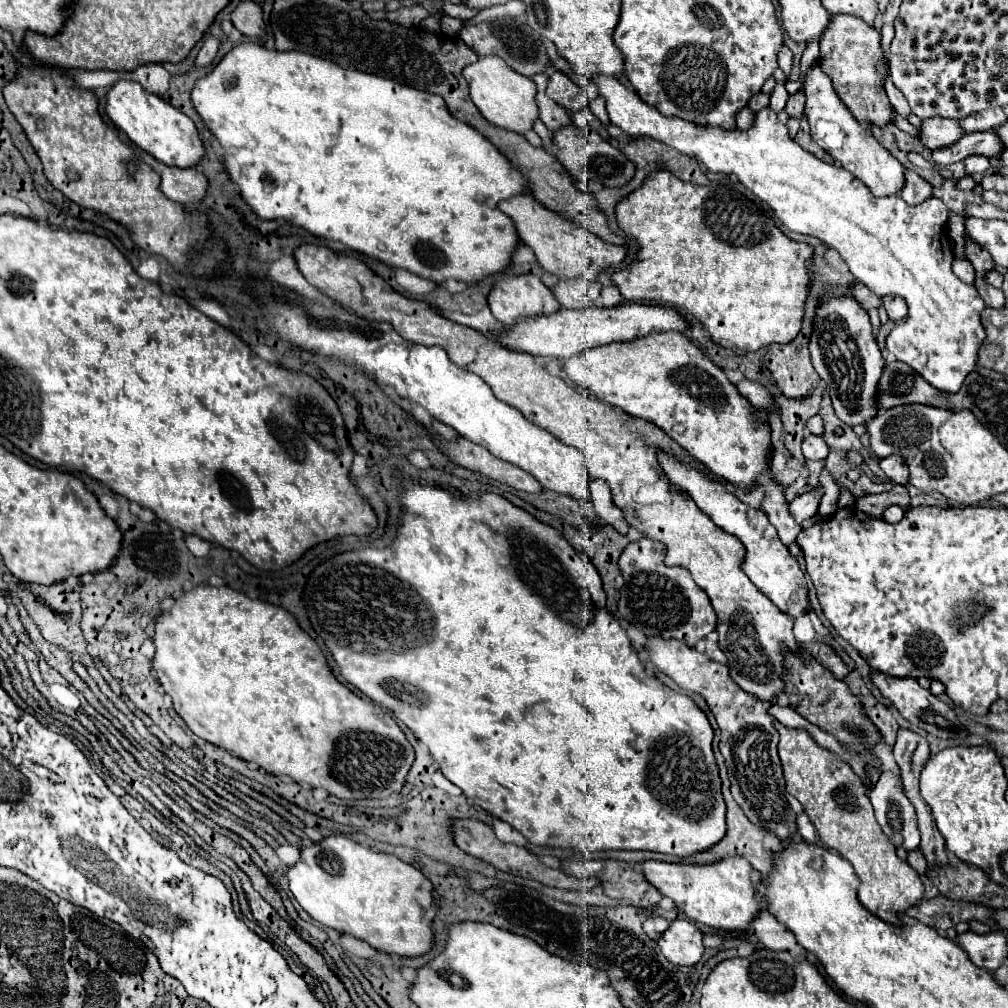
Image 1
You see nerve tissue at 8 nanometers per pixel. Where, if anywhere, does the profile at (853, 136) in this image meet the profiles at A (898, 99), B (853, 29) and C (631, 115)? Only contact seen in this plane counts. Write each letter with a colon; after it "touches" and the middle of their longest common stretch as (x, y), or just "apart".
A: apart
B: touches (839, 97)
C: touches (864, 183)

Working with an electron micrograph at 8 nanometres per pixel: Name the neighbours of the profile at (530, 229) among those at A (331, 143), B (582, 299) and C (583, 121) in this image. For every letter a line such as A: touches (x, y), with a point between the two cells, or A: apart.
A: touches (507, 215)
B: touches (578, 279)
C: apart

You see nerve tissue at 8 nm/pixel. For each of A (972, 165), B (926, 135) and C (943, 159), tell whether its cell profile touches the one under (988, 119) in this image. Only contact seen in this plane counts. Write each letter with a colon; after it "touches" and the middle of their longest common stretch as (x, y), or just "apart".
A: apart
B: touches (960, 126)
C: touches (978, 131)

